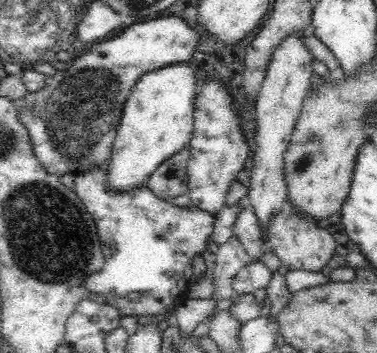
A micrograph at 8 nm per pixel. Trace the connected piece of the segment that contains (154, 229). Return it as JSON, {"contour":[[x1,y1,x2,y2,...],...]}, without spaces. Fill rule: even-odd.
{"contour":[[105,162,88,173,75,175,73,190,95,221,100,246,106,255,102,269,98,273,91,273,85,279,85,288,90,293,104,295,107,304,115,307,121,316,165,314,174,308,176,303,184,301,188,281,193,276,192,258,203,255,206,238,208,234,212,235,217,213,204,213,203,209,198,209,195,205,189,208,166,205,160,198,152,199,152,192,146,186,128,193,111,193,106,186,107,165,108,162]]}

